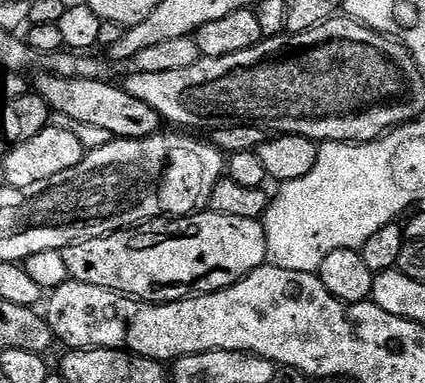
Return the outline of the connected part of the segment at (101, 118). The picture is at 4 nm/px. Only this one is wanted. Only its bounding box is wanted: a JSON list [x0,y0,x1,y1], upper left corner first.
[36,71,164,139]

